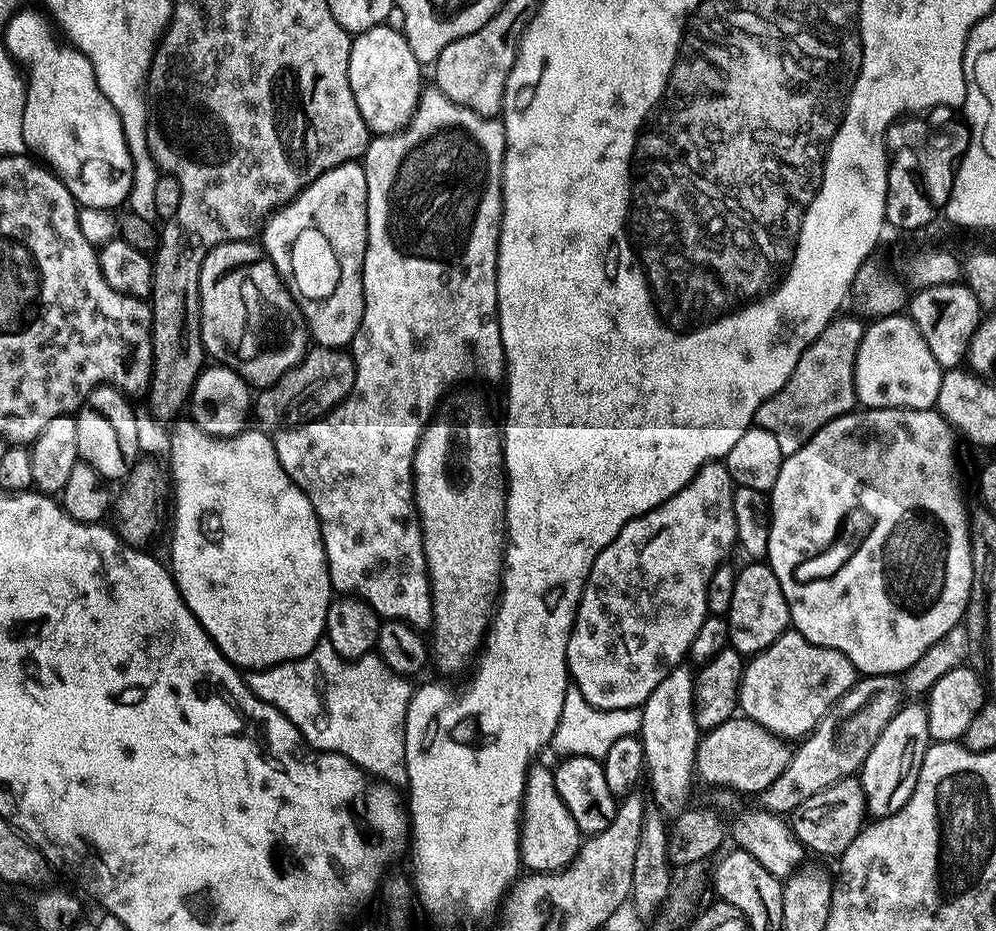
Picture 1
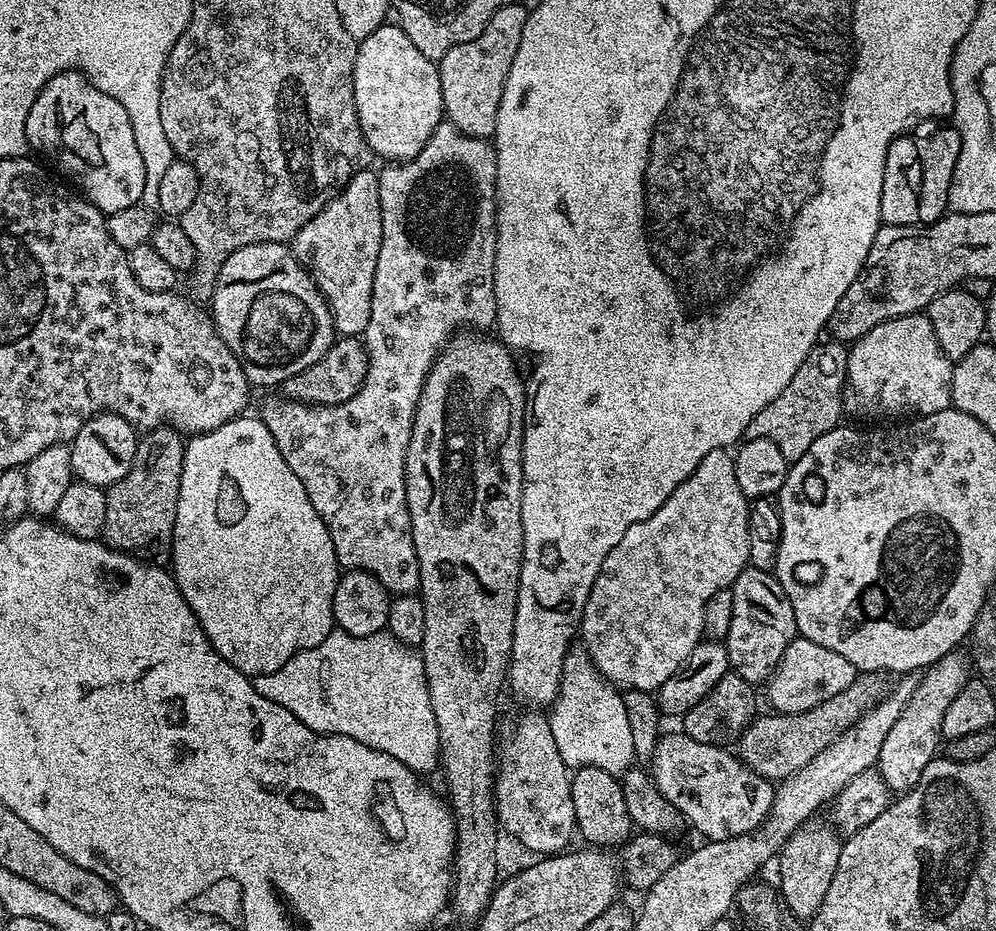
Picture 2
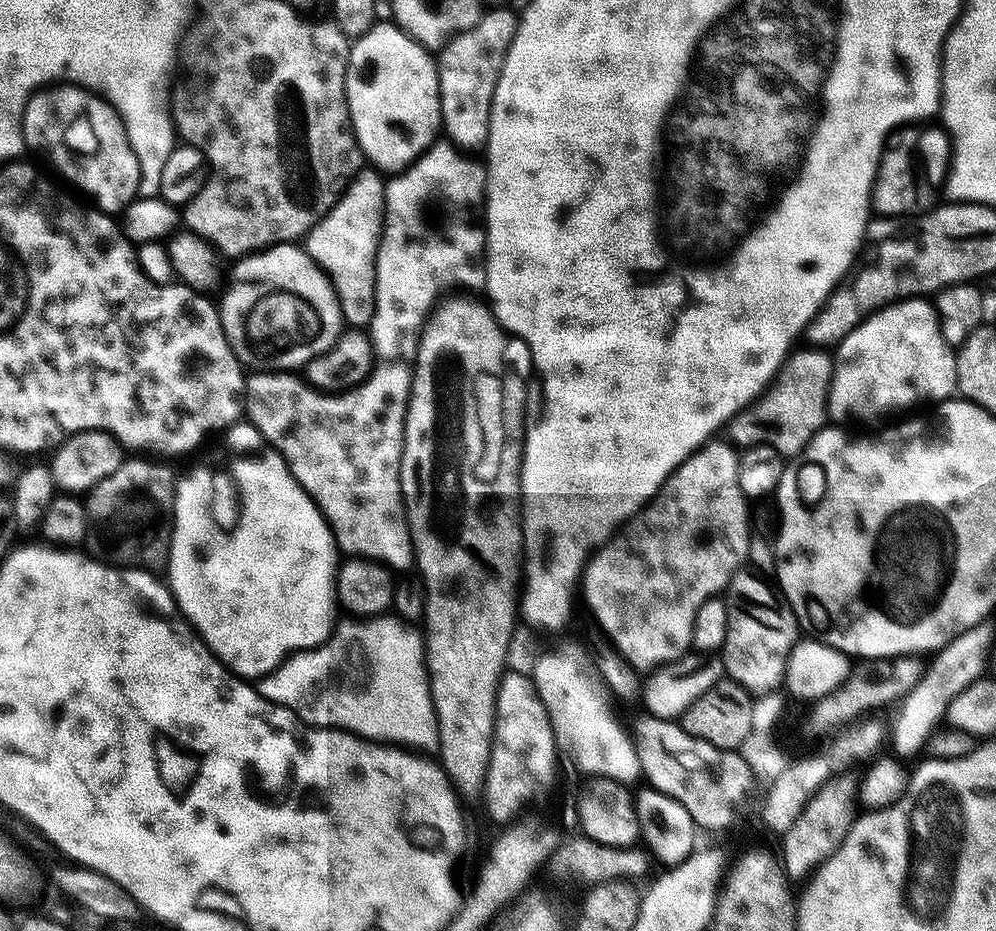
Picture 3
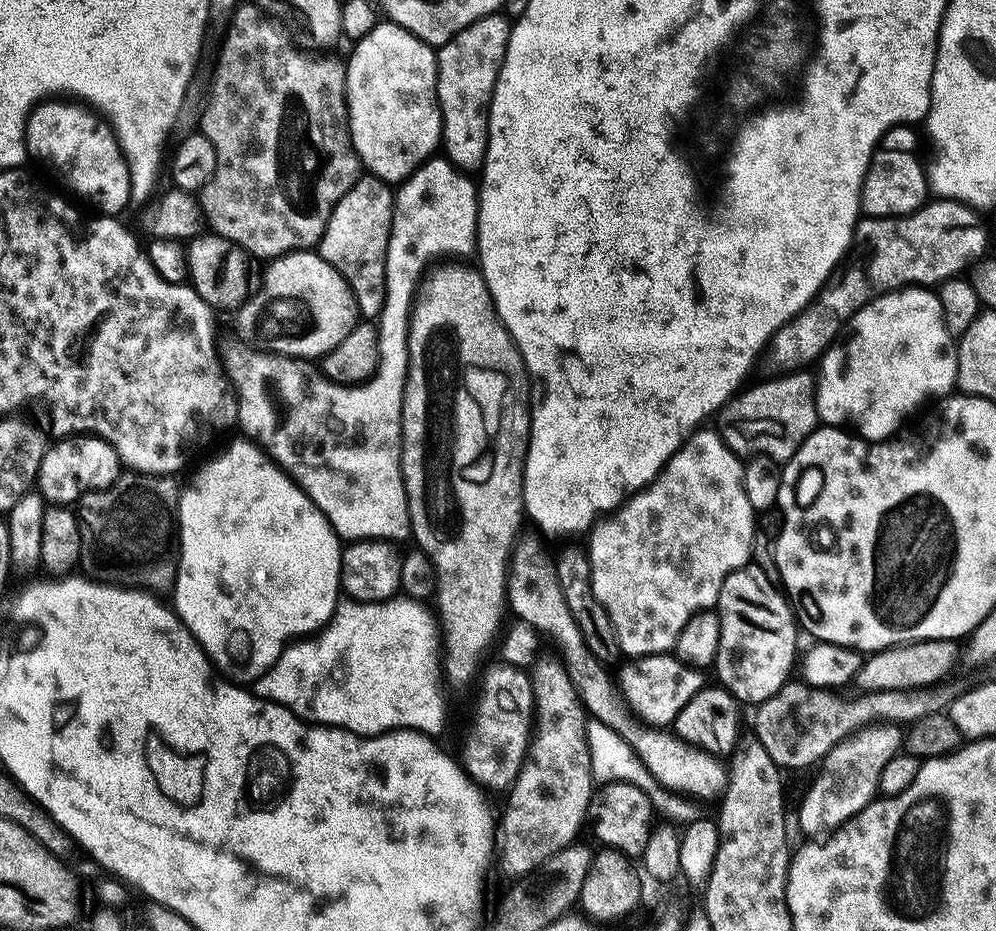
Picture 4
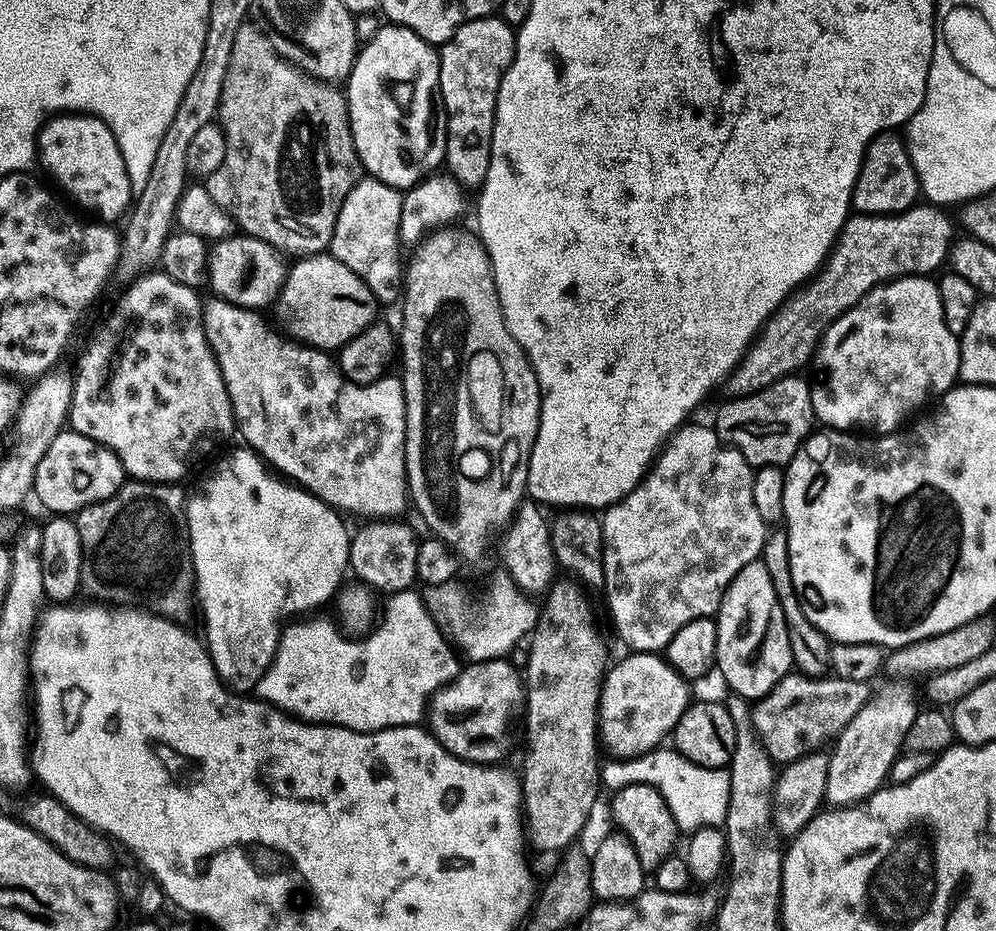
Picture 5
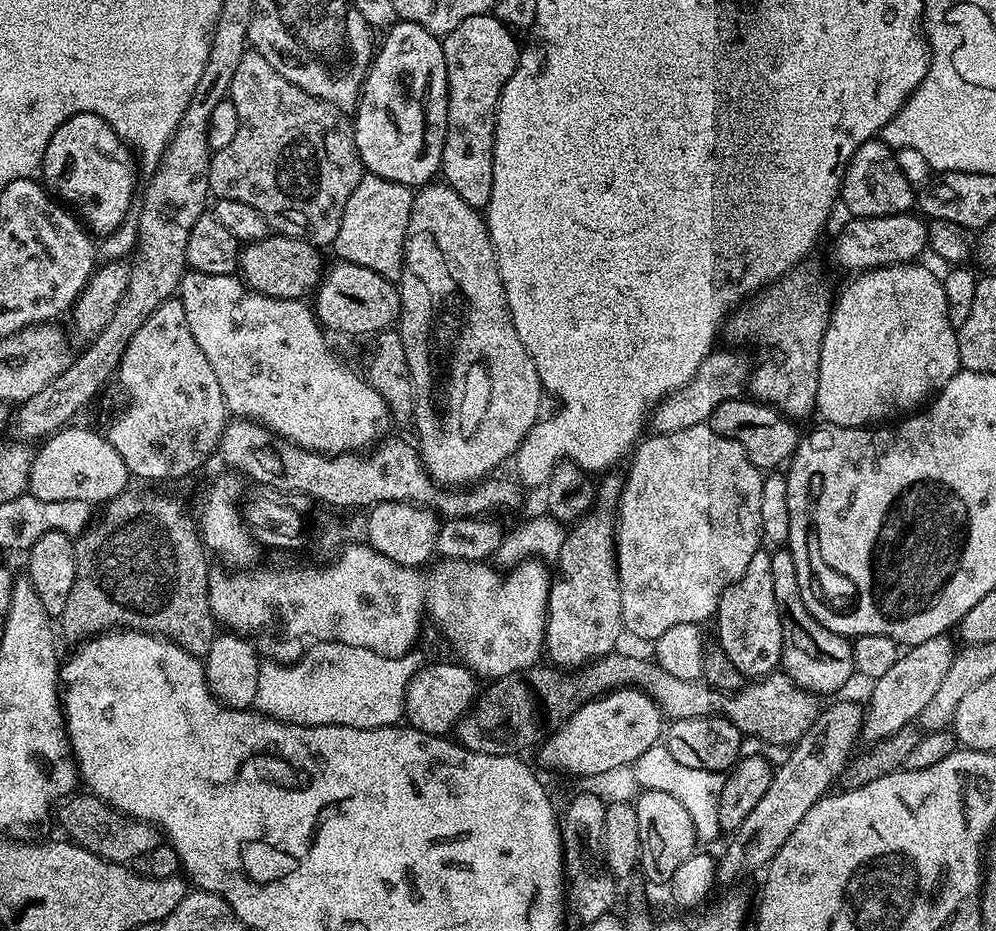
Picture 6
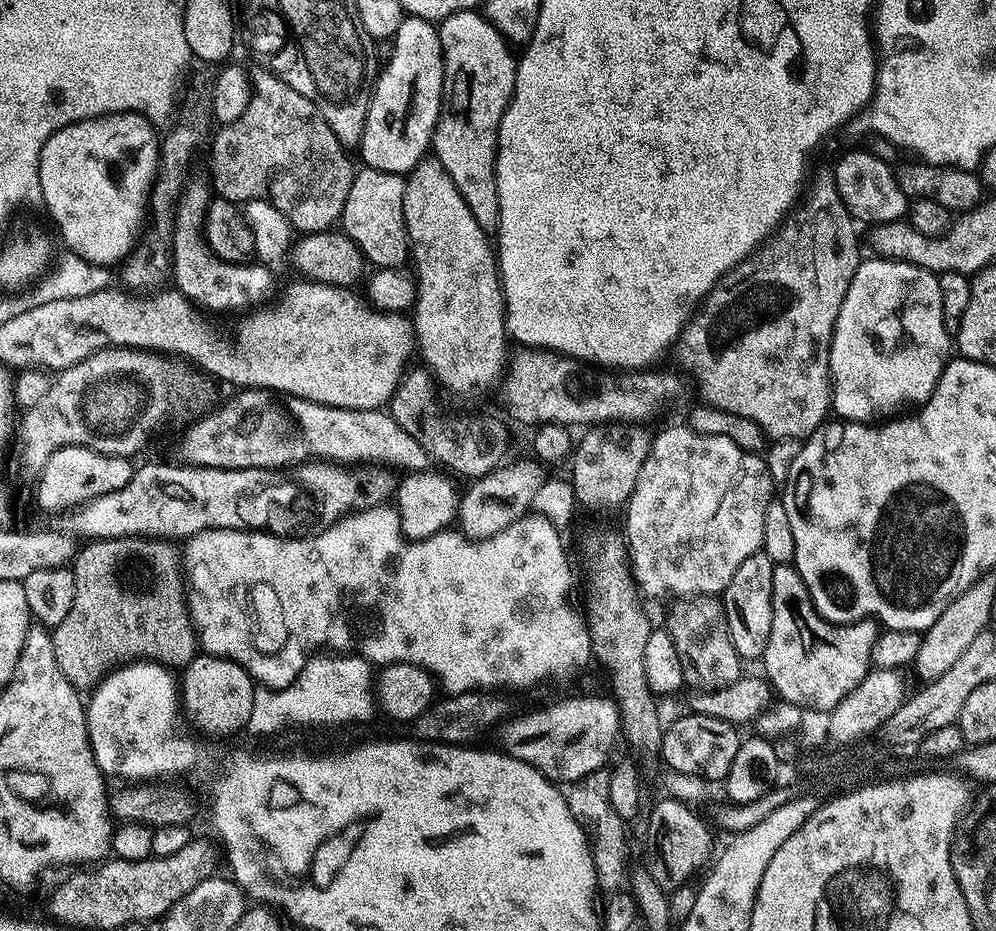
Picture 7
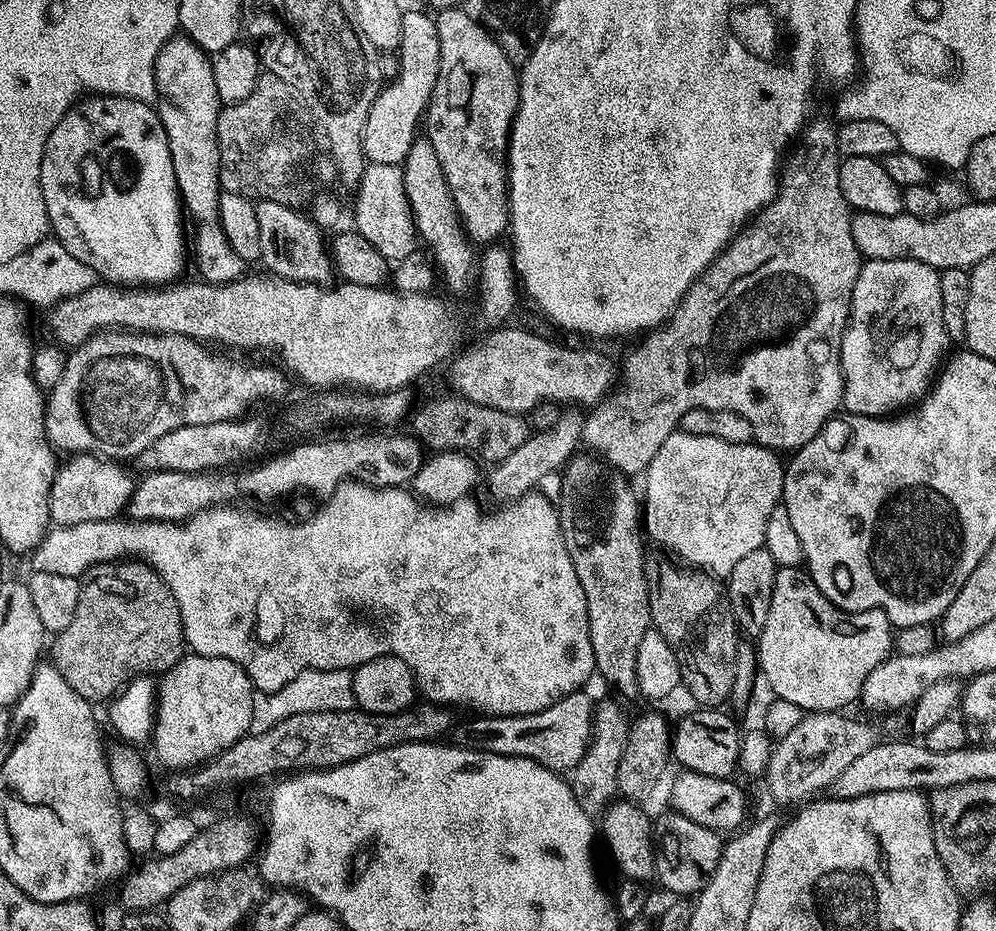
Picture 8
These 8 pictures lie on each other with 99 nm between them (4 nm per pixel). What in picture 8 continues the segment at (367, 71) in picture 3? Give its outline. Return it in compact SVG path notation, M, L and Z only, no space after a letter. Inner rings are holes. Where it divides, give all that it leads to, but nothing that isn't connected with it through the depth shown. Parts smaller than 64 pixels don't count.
M405 11L402 42L398 49L400 73L396 76L396 84L381 87L380 97L374 106L370 106L370 118L364 131L364 154L373 164L403 165L432 101L436 77L440 75L440 43L435 19L424 12Z

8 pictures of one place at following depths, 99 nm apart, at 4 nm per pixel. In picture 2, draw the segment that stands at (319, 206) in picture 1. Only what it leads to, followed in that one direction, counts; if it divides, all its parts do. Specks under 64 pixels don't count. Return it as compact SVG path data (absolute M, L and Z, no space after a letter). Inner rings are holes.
M357 170L331 197L333 200L325 203L294 237L294 242L308 242L310 245L311 259L316 259L324 275L322 292L331 307L335 331L341 337L359 337L367 332L372 317L370 306L382 220L377 173L364 171Z

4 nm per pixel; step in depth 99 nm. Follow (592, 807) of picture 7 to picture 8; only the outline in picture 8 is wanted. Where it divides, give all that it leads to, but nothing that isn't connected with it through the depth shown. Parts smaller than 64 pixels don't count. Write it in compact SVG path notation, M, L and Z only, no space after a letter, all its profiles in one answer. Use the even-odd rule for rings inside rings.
M604 700L595 705L592 722L592 743L582 762L570 773L572 793L587 816L599 817L617 795L616 775L618 762L622 762L622 750L626 750L630 720L612 700Z

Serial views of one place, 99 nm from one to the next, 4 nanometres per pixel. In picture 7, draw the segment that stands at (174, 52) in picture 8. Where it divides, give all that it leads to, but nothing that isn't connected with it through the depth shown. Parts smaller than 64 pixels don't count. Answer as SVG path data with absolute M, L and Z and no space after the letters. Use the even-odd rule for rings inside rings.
M193 183L192 185L189 185L187 190L185 191L179 205L177 205L176 208L176 218L173 225L172 230L172 239L170 241L170 276L171 279L174 281L176 279L176 284L174 284L175 291L180 292L184 295L184 297L187 298L187 300L191 300L192 303L196 306L196 308L200 310L206 310L206 308L209 308L212 312L228 312L231 310L231 308L248 308L251 309L253 306L260 306L263 304L260 304L263 302L264 299L267 298L268 295L272 292L272 271L273 269L271 267L265 266L264 264L260 262L249 262L246 264L227 264L225 260L222 260L215 256L213 252L210 250L208 243L206 242L204 238L204 211L208 209L208 202L210 199L210 188L207 183L204 184L196 184Z

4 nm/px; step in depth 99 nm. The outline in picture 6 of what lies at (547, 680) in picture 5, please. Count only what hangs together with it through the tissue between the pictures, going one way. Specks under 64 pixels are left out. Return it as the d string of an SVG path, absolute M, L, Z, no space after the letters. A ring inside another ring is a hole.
M608 474L595 489L592 507L569 527L562 542L562 550L558 559L560 580L553 579L548 590L548 613L544 627L544 652L551 663L560 670L575 670L583 668L590 660L599 656L607 656L617 647L616 644L624 632L622 618L622 590L618 582L616 569L616 553L618 551L618 520L614 515L624 481L616 474Z

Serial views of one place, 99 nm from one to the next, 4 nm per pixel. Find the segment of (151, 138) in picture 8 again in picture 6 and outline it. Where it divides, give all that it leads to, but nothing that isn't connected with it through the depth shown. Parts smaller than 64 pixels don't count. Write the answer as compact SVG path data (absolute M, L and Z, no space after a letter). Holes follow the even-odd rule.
M89 112L62 122L46 146L43 183L74 209L75 215L93 234L114 231L127 218L128 211L131 208L133 211L132 187L136 184L136 176L138 164L132 149L102 117Z

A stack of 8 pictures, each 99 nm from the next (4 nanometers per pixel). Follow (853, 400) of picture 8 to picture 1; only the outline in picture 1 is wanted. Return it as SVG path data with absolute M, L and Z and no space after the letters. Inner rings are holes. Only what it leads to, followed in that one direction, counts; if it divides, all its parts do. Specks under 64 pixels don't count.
M908 314L881 316L864 329L854 362L854 386L857 401L864 408L936 408L938 386L944 372L930 354L926 338Z

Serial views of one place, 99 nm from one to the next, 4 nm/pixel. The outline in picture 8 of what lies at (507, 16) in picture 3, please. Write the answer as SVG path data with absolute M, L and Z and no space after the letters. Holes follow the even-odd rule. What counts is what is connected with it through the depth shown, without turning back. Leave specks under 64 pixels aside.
M463 7L441 8L435 13L438 42L440 43L440 75L436 77L436 85L432 91L432 101L428 104L426 113L426 134L430 142L434 142L434 151L438 153L438 162L442 162L442 174L446 174L446 182L450 186L450 194L456 203L460 215L460 223L468 234L468 239L476 246L488 246L501 239L500 235L507 233L510 228L508 214L508 135L512 132L512 119L516 116L516 108L520 105L520 81L517 65L498 46L498 42L481 26L477 20L470 18Z

